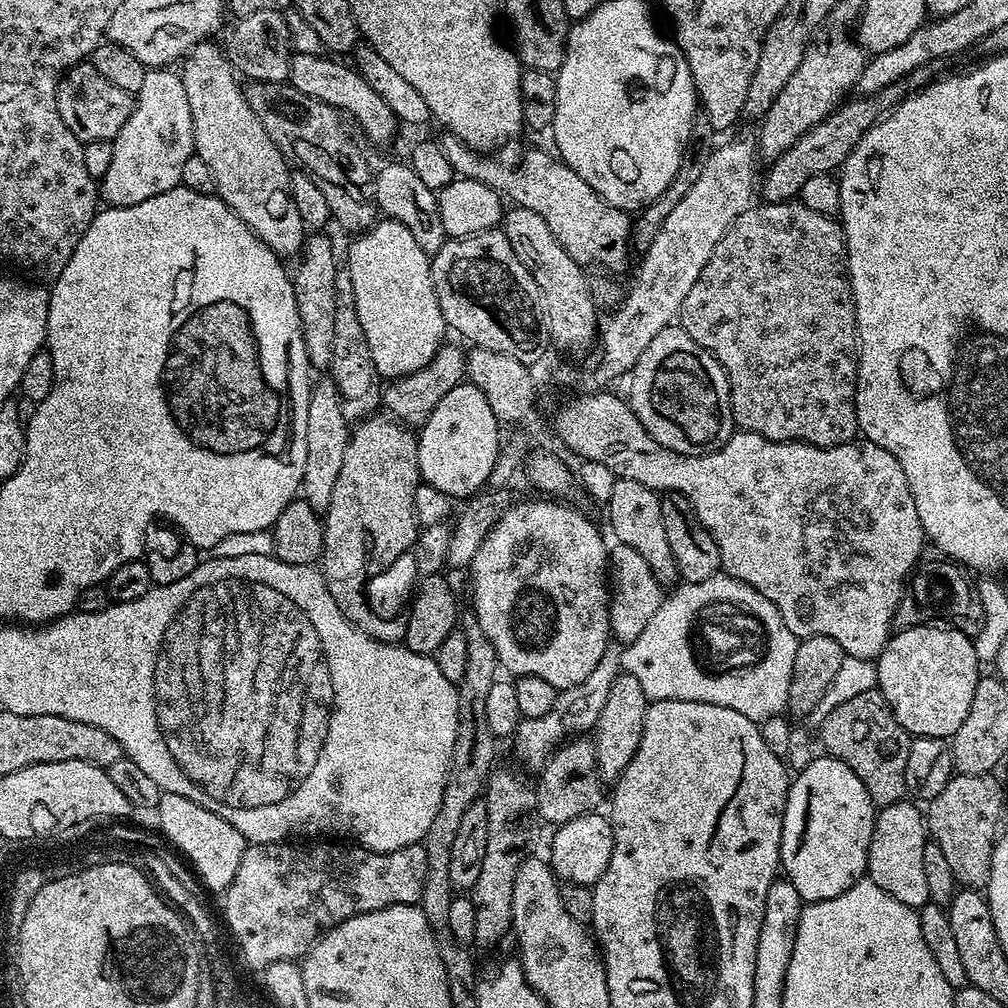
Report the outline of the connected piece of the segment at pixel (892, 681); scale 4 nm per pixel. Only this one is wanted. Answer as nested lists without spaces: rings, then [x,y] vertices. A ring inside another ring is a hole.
[[[916,622],[913,628],[889,635],[888,645],[876,657],[876,688],[884,695],[894,718],[915,738],[952,737],[970,714],[974,686],[982,675],[973,637],[954,626],[939,628],[936,622]]]

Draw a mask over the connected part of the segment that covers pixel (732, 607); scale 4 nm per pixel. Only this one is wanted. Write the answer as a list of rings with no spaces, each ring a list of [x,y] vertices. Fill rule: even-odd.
[[[735,600],[707,601],[702,610],[694,614],[689,623],[688,633],[685,633],[685,643],[689,646],[690,654],[708,646],[718,656],[718,660],[722,660],[722,674],[724,674],[724,656],[726,656],[726,672],[756,668],[758,654],[764,658],[768,654],[768,638],[770,631],[765,620],[757,615],[757,611],[750,610],[745,604],[737,603]]]

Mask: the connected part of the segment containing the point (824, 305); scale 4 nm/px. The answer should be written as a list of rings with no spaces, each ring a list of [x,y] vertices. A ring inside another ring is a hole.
[[[787,200],[781,204],[757,203],[749,206],[722,234],[710,262],[702,266],[698,282],[686,294],[678,317],[683,328],[698,346],[702,346],[724,367],[730,386],[730,410],[732,423],[741,432],[753,432],[767,440],[787,440],[802,444],[813,444],[819,448],[833,448],[835,444],[851,444],[857,439],[860,427],[856,417],[856,365],[858,363],[858,337],[856,334],[856,307],[852,297],[852,281],[848,279],[848,257],[844,246],[843,227],[833,217],[814,214],[799,202]]]

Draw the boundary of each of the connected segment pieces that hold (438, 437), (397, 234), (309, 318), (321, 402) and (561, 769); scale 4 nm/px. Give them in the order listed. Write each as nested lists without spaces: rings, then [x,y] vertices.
[[[461,382],[434,406],[434,414],[419,429],[416,441],[418,442],[418,470],[420,479],[425,484],[442,490],[442,494],[453,498],[471,498],[481,491],[491,481],[494,462],[500,456],[502,439],[500,440],[502,425],[497,420],[494,410],[490,410],[490,402],[486,402],[486,394],[478,390],[470,382]]]
[[[391,218],[377,219],[353,240],[346,267],[354,282],[354,306],[358,306],[358,322],[362,322],[374,366],[384,378],[422,370],[446,340],[429,253],[414,242],[414,234],[402,222]]]
[[[312,234],[305,239],[304,247],[301,248],[298,253],[298,261],[300,260],[300,265],[297,266],[296,272],[294,268],[294,271],[291,273],[292,285],[294,286],[294,298],[298,302],[298,318],[302,322],[302,338],[306,342],[306,354],[308,355],[308,361],[312,364],[313,369],[316,370],[320,370],[320,368],[324,368],[324,370],[331,369],[332,347],[334,346],[334,294],[336,293],[334,290],[334,278],[336,277],[338,261],[336,261],[336,248],[332,245],[331,238],[324,235],[328,234]]]
[[[330,378],[317,379],[312,385],[310,406],[306,410],[306,470],[300,483],[302,499],[315,512],[325,513],[334,494],[334,482],[342,470],[342,454],[346,454],[350,421],[342,414],[342,402],[338,386]]]
[[[572,738],[561,744],[543,768],[539,769],[538,776],[540,781],[534,784],[536,810],[539,819],[551,826],[559,826],[587,812],[597,811],[601,807],[600,799],[606,796],[606,788],[596,765],[596,745],[588,738]]]

